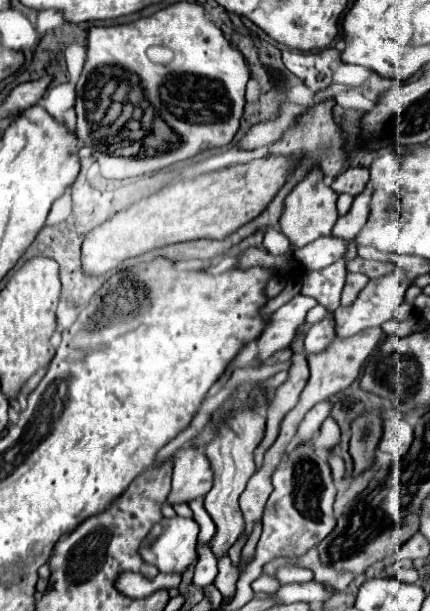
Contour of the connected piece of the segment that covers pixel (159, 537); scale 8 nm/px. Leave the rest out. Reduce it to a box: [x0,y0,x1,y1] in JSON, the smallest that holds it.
[140,518,198,574]

